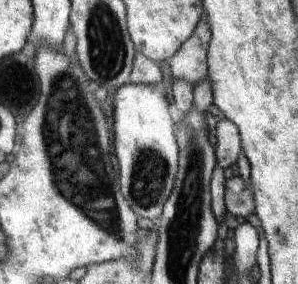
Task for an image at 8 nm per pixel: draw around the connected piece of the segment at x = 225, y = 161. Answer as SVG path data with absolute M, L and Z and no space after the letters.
M224 117L216 124L215 132L218 166L221 169L232 167L236 163L242 149L239 129L232 121Z

